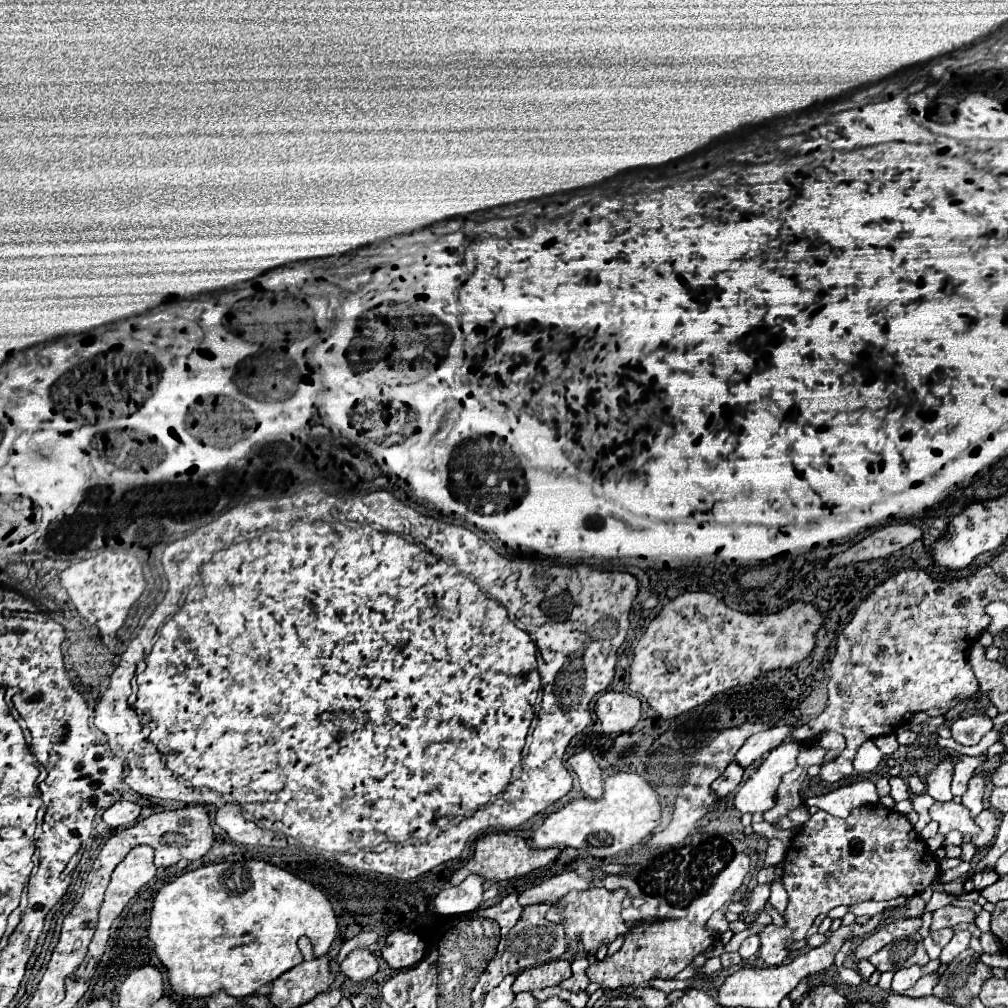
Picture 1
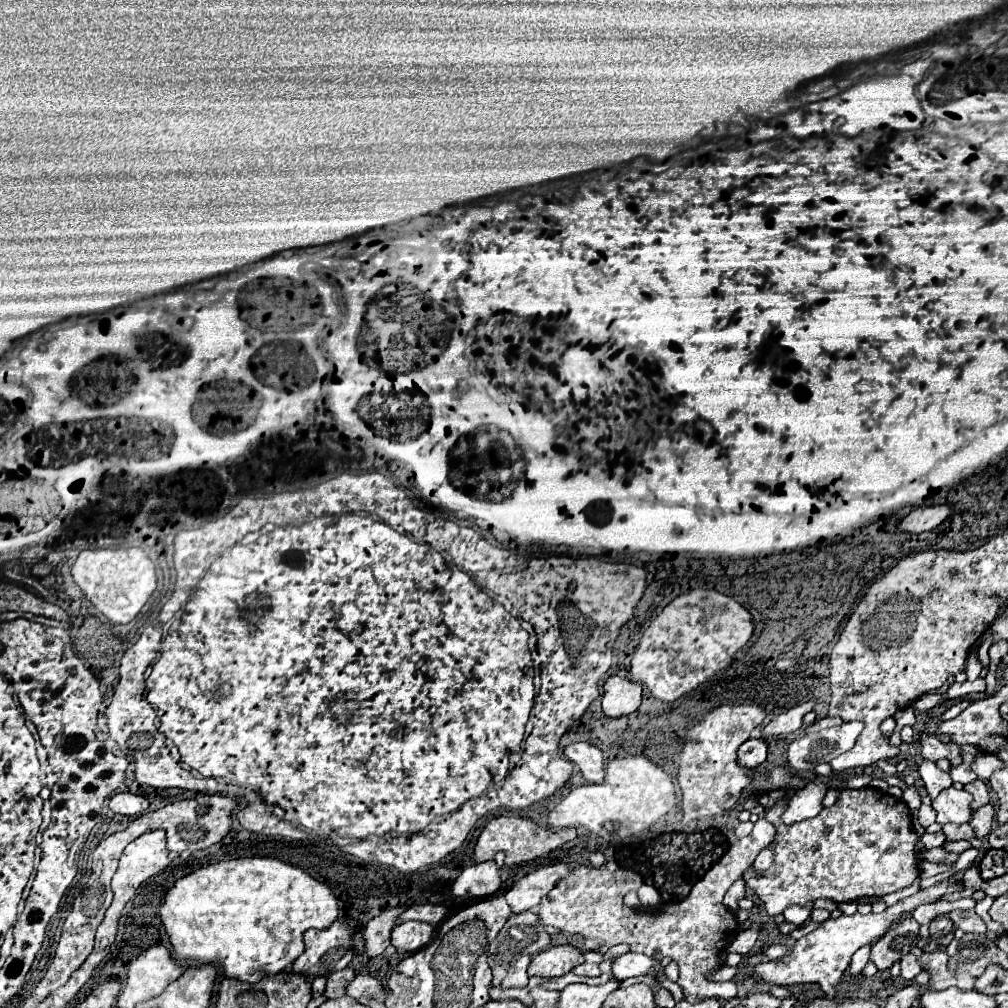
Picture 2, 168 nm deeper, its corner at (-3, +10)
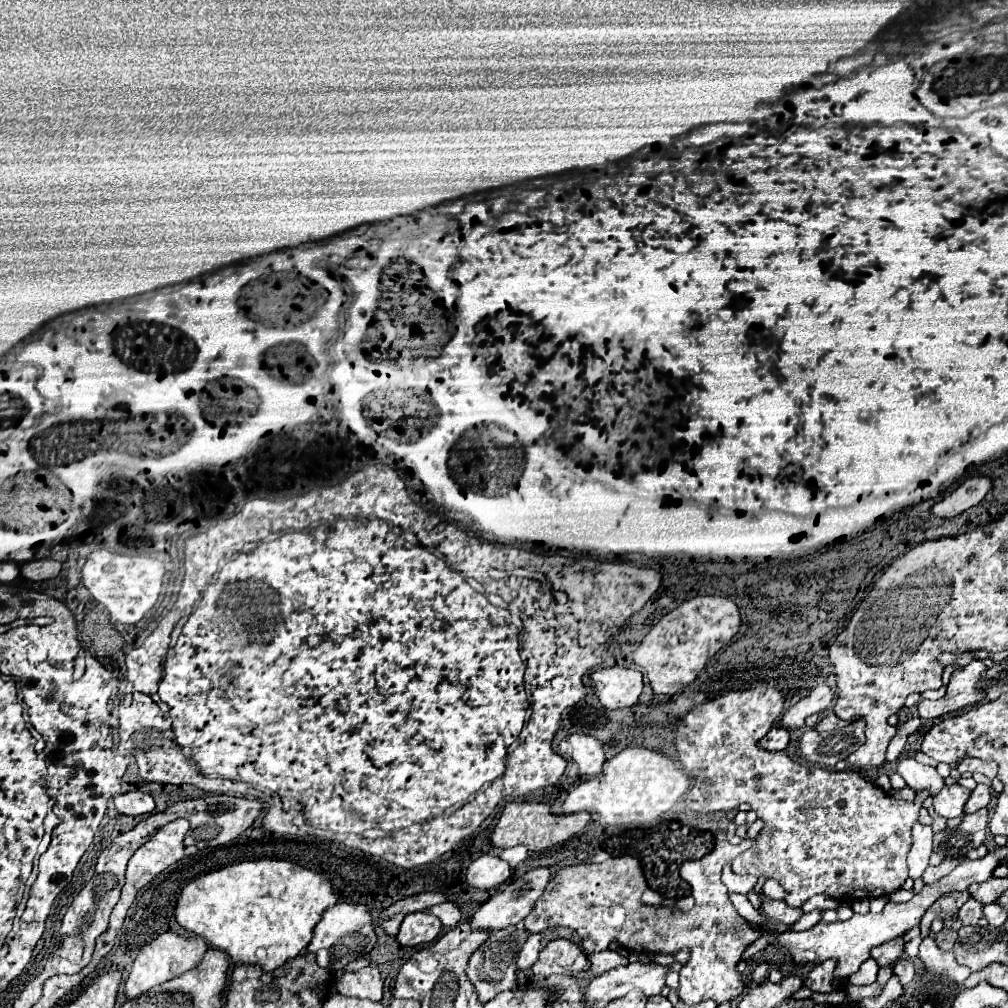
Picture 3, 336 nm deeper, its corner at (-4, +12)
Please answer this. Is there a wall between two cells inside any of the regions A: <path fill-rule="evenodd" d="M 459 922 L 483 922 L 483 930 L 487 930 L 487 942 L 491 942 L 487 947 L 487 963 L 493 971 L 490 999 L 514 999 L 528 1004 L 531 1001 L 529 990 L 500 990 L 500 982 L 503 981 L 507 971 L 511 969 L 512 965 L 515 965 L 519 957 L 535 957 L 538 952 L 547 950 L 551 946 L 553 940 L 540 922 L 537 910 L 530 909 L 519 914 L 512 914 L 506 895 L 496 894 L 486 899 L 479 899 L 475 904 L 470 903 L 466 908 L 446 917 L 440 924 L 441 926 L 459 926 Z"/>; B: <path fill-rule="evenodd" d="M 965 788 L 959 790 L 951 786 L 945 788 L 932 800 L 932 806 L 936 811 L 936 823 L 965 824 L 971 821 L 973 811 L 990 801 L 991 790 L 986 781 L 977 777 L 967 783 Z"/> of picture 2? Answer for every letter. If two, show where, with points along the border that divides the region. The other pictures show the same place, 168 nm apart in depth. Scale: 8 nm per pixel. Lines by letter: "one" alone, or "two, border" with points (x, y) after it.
A: two, border (512, 914), (500, 928), (492, 942)
B: two, border (963, 789), (971, 795), (970, 805), (973, 810)

